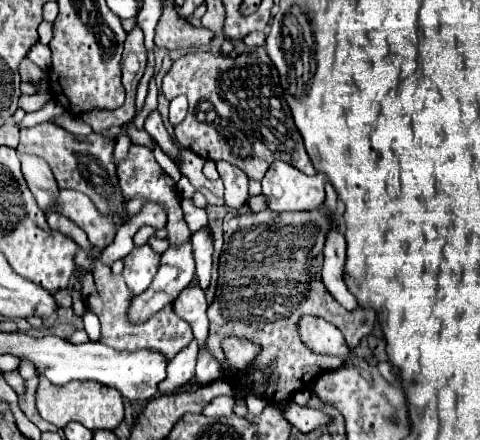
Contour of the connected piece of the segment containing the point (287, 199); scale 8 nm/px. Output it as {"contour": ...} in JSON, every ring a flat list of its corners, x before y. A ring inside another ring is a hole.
{"contour":[[278,160,270,164,262,178,262,194,274,212,286,210,312,210,324,204,324,174,306,176,298,168]]}

